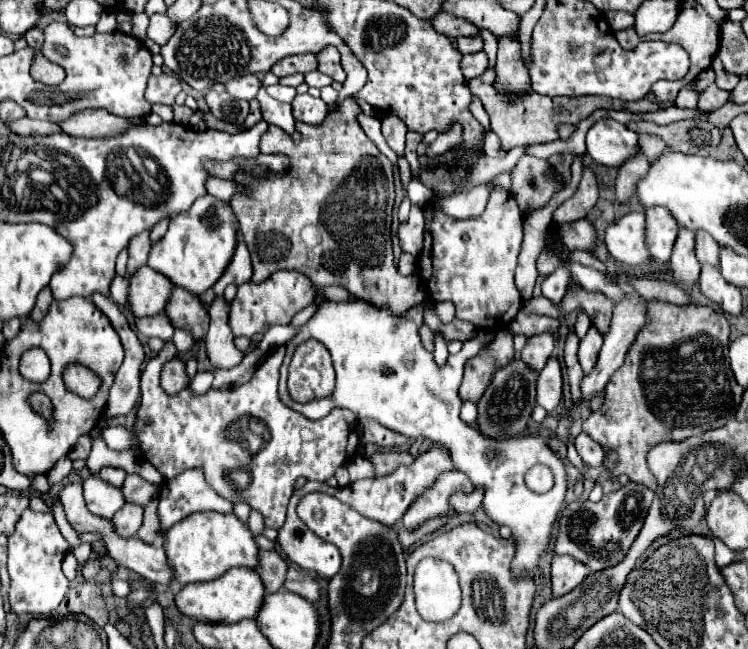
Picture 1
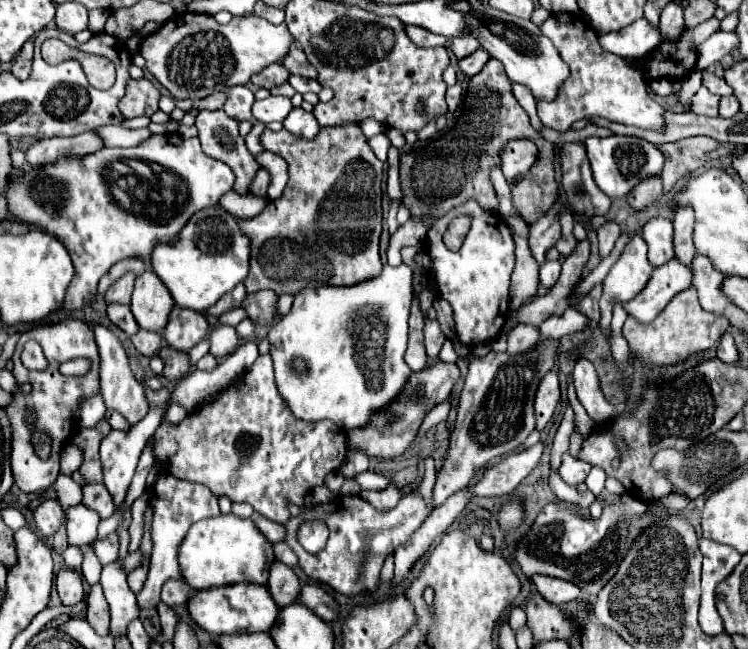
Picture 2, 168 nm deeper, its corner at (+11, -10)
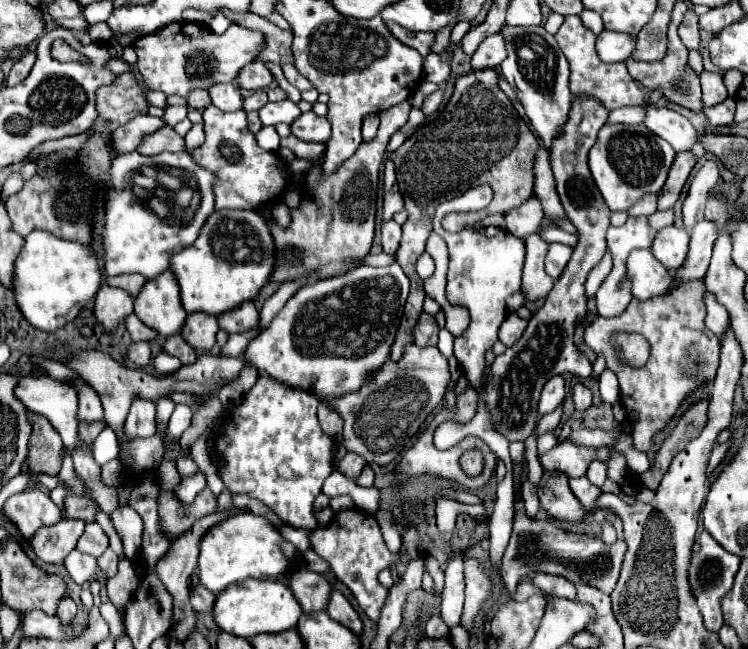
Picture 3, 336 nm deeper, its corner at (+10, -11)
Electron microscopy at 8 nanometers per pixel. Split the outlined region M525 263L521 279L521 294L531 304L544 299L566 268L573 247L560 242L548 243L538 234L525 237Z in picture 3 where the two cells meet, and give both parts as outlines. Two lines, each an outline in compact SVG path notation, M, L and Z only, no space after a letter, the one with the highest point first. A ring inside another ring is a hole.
M538 234L525 237L525 263L521 279L521 294L526 302L531 304L539 299L544 299L554 286L554 278L545 270L545 258L549 243L543 241Z
M560 242L550 243L545 258L546 273L551 275L554 280L558 280L558 277L566 268L572 253L573 247L569 247L569 245L563 245Z

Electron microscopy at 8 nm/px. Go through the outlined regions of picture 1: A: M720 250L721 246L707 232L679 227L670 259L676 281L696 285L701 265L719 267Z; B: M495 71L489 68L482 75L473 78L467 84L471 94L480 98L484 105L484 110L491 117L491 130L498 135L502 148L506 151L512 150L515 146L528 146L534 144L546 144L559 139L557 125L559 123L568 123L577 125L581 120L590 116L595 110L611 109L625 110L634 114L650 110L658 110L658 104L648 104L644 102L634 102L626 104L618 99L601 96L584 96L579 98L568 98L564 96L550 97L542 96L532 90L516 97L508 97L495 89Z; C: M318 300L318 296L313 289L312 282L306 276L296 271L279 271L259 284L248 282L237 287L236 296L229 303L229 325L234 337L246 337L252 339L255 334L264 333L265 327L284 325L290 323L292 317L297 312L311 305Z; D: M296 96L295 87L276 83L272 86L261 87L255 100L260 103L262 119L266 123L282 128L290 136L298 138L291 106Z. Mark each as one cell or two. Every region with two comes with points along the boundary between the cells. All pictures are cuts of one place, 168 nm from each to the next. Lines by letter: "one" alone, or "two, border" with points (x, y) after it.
A: two, border (695, 231), (694, 253), (695, 258), (701, 264)
B: one
C: one
D: two, border (265, 87), (266, 92), (270, 96), (290, 103)

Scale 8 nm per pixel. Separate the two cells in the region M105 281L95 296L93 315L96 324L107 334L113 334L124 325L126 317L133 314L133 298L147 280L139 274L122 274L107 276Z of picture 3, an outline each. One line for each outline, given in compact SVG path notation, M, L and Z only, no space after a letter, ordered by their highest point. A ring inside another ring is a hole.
M122 274L117 276L107 276L105 279L108 286L114 286L130 293L131 297L137 297L142 286L147 282L146 278L139 274Z
M104 284L95 296L93 315L95 323L113 334L124 325L126 317L133 314L133 297L130 293Z

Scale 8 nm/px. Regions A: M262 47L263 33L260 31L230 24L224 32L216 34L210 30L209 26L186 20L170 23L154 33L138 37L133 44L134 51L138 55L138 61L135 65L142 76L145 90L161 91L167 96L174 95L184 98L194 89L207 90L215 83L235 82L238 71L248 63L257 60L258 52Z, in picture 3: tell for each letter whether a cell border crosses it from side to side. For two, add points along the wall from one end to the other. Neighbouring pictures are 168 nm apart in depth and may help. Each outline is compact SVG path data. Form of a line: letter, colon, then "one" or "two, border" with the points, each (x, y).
A: one

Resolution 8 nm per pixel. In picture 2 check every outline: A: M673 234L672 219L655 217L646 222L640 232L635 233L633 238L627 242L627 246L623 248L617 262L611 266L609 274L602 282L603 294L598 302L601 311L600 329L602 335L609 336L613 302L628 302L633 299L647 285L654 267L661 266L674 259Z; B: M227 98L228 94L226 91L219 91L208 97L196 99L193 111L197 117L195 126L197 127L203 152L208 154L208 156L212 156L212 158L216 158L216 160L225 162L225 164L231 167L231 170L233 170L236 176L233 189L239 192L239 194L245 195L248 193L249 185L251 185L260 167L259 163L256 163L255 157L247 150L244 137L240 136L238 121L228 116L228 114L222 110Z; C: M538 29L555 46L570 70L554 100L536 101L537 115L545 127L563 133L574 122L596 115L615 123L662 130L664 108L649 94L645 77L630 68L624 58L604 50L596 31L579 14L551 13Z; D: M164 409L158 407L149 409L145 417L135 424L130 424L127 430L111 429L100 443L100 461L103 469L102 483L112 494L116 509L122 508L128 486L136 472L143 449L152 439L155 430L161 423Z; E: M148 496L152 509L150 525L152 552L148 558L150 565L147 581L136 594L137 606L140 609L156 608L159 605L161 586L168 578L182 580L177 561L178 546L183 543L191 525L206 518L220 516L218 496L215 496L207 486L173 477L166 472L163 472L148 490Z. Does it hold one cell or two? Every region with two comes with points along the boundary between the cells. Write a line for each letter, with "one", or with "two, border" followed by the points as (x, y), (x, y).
A: two, border (639, 232), (647, 247), (647, 260), (653, 267)
B: two, border (221, 109), (204, 108), (199, 109), (195, 113)
C: one
D: one
E: one

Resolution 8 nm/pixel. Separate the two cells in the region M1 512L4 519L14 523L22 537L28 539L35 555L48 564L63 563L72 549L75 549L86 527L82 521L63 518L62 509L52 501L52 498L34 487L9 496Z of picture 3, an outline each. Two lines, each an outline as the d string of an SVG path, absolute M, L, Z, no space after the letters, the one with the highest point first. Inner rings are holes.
M31 487L9 496L2 506L2 515L14 523L24 539L29 539L39 528L61 521L62 509L40 489Z
M62 517L58 523L35 531L28 543L42 561L61 564L72 549L75 549L85 527L86 524L82 521Z

